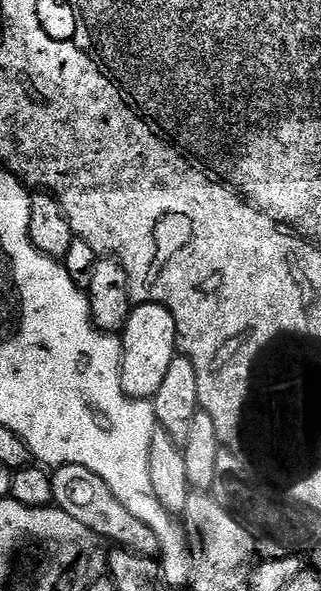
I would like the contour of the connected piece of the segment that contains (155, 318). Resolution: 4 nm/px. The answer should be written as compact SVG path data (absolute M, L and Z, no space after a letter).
M144 302L135 305L122 331L122 391L129 398L137 400L153 399L154 393L160 389L168 368L176 356L178 333L176 320L172 320L172 312L160 304Z

